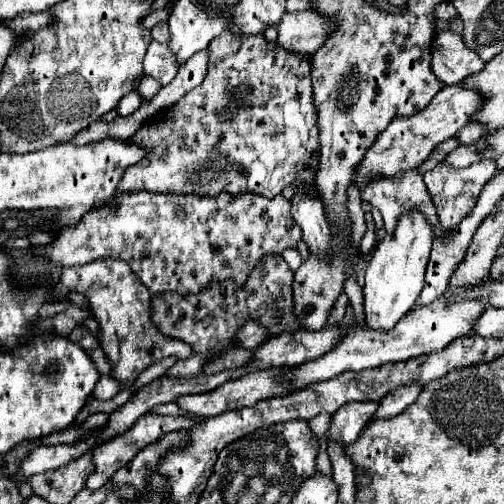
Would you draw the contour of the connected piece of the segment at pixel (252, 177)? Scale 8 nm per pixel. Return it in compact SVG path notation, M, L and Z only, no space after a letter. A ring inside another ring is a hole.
M224 29L224 33L220 37L216 37L210 43L210 63L208 63L208 73L204 77L204 81L194 87L190 93L186 93L176 105L172 105L170 109L164 109L160 113L156 113L154 117L150 117L150 121L146 121L136 133L134 133L134 141L138 145L144 145L146 149L150 149L150 155L140 161L138 165L126 169L126 175L122 177L118 191L156 191L156 193L196 193L196 195L218 195L222 191L228 193L258 193L266 199L276 197L278 193L282 193L282 189L294 181L298 181L298 177L310 177L310 181L314 179L314 173L318 169L318 149L320 149L320 141L318 141L318 119L316 119L316 105L314 105L314 93L312 93L312 79L310 79L310 61L300 59L294 53L286 53L286 49L278 49L278 45L274 45L274 41L268 41L262 33L258 33L258 37L244 37L244 35L234 35L232 31ZM228 87L240 87L240 111L232 117L232 121L228 123L220 123L218 113L226 107L228 97L226 97L226 89Z

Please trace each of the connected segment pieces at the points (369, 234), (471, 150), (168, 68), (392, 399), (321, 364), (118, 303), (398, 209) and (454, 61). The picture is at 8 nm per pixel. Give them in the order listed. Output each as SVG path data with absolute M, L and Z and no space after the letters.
M366 213L366 223L367 230L362 238L362 243L360 243L360 251L362 251L362 255L370 255L370 253L374 251L374 245L378 242L375 222L370 213Z
M478 139L472 145L460 145L456 151L452 151L444 159L444 163L452 165L452 167L468 167L468 165L472 165L472 163L478 161L478 151L482 151L484 147L486 147L484 139Z
M152 41L146 55L144 55L144 73L158 79L162 85L168 85L178 69L174 63L174 55L170 53L170 49L158 41Z
M406 385L406 387L398 387L396 391L390 391L378 405L376 413L372 419L386 419L386 417L394 417L398 413L402 413L408 405L412 405L412 401L418 397L420 393L420 385Z
M438 299L438 301L432 301L430 305L424 305L424 307L416 305L406 317L402 317L402 321L398 321L398 325L390 333L374 333L370 329L350 331L346 337L342 337L342 341L330 353L326 353L314 361L306 361L306 363L298 365L296 369L292 369L288 373L288 379L292 379L294 387L302 389L310 383L332 379L344 371L362 371L368 367L384 365L388 361L392 361L392 363L394 361L406 361L412 357L440 351L458 337L474 335L474 321L478 321L478 317L488 307L490 307L488 301L474 301L474 299L454 301L454 303Z
M114 259L106 261L94 261L86 265L76 267L64 267L62 279L55 285L56 297L63 299L70 291L84 293L86 299L92 305L94 317L100 323L100 345L104 353L112 361L112 377L120 379L124 385L132 385L132 381L152 363L176 355L178 359L192 357L194 349L192 345L186 345L184 341L166 337L158 331L158 327L152 323L150 315L150 299L152 295L144 285L134 277L130 267L126 263L118 263Z
M410 169L410 173L398 173L398 177L388 177L386 181L374 181L374 185L368 185L366 189L360 189L360 195L362 195L362 201L368 201L372 207L376 207L382 213L384 227L386 227L388 233L394 231L400 213L408 213L412 209L418 209L418 211L422 211L428 217L428 221L434 227L438 237L446 235L446 231L442 231L440 225L438 225L436 209L434 209L434 205L430 201L430 195L426 193L426 185L422 181L422 175L416 169Z
M440 31L434 35L434 49L432 49L432 69L434 75L446 83L456 85L468 75L474 75L484 69L484 61L466 45L462 37L454 31Z

